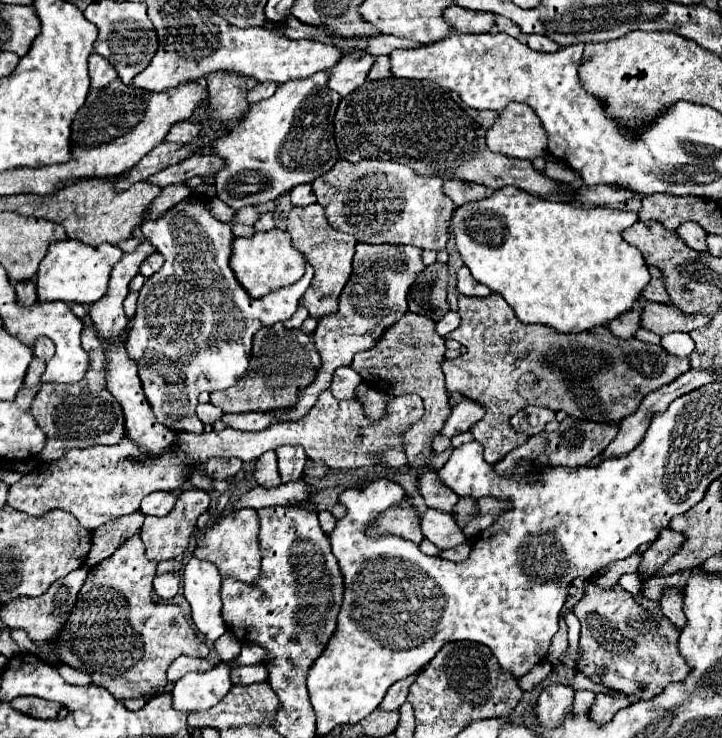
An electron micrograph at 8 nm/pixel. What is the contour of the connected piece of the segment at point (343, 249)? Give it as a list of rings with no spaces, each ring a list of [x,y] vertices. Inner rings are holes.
[[[319,203],[307,207],[293,207],[291,213],[287,215],[287,233],[291,233],[293,245],[305,253],[307,263],[315,271],[311,287],[301,297],[301,305],[309,311],[311,317],[317,319],[335,313],[339,295],[351,275],[351,263],[353,263],[357,239],[349,233],[341,233],[333,229],[325,217],[325,207],[321,207]]]

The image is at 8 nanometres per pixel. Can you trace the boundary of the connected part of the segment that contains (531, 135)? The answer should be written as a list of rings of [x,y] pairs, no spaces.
[[[509,103],[487,129],[487,145],[495,153],[533,161],[547,151],[547,135],[531,107]]]

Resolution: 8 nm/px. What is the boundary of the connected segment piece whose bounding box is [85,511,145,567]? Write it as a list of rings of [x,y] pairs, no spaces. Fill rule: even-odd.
[[[135,511],[131,515],[109,519],[101,527],[97,527],[93,531],[91,551],[85,559],[85,563],[89,567],[93,567],[95,563],[107,559],[107,555],[113,555],[115,549],[119,547],[119,543],[123,543],[125,539],[129,539],[131,535],[135,535],[141,529],[143,519],[145,519],[145,515],[141,511]]]

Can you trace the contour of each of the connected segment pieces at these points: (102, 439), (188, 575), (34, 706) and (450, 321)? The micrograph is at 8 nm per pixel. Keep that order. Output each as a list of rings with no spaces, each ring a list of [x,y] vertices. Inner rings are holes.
[[[85,327],[81,333],[81,347],[89,355],[89,369],[85,377],[73,385],[43,383],[31,403],[31,415],[47,435],[47,445],[37,455],[39,461],[51,463],[63,457],[69,449],[93,447],[93,445],[117,445],[123,439],[123,415],[119,403],[107,393],[103,375],[103,347],[97,341],[93,327]]]
[[[195,557],[187,563],[183,571],[185,599],[191,605],[193,623],[209,641],[217,641],[227,631],[221,619],[219,587],[221,575],[213,563]]]
[[[19,697],[19,699],[13,699],[11,701],[11,707],[25,713],[25,715],[31,715],[31,717],[39,717],[39,719],[55,719],[61,705],[59,703],[53,703],[53,701],[47,701],[47,699],[39,699],[39,697]]]
[[[449,311],[449,313],[437,323],[437,333],[439,333],[441,337],[445,337],[447,333],[455,331],[455,329],[459,327],[459,323],[461,323],[461,315],[459,315],[459,311]]]

